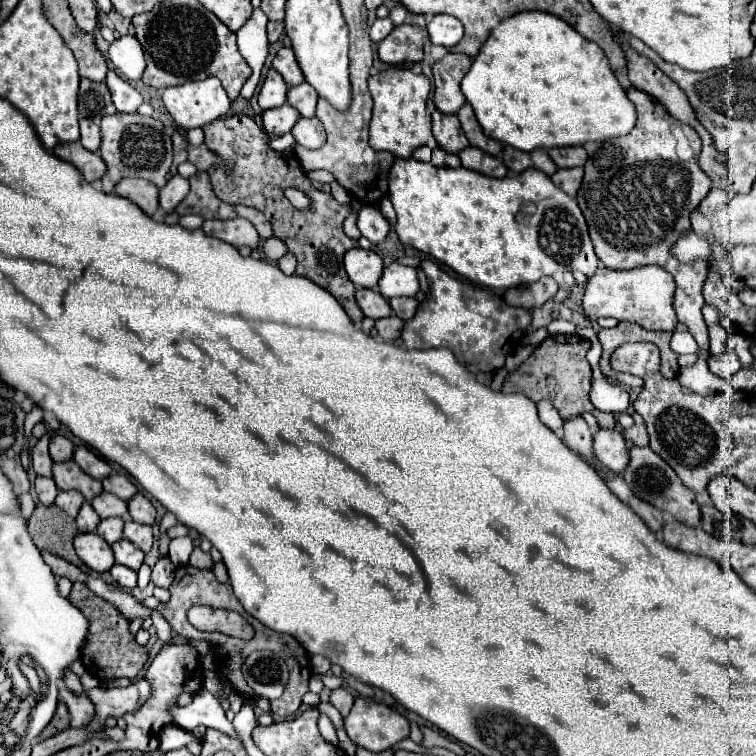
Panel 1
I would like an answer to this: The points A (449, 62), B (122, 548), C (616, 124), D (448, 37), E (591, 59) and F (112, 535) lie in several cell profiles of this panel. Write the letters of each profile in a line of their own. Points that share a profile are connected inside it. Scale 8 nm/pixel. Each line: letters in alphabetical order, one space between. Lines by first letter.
A
B
C E
D
F

